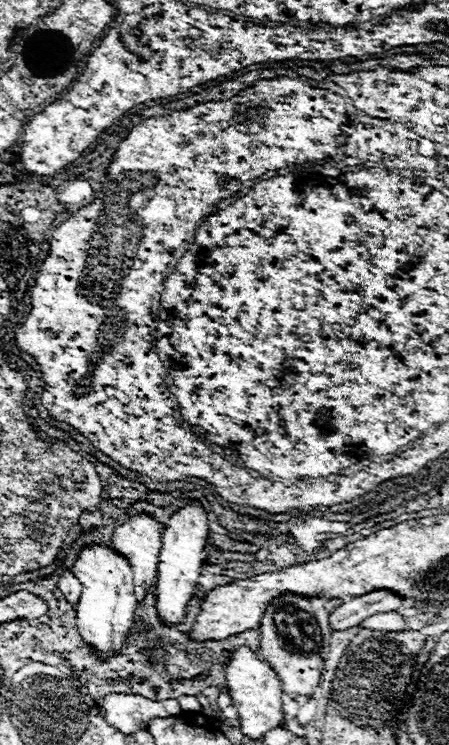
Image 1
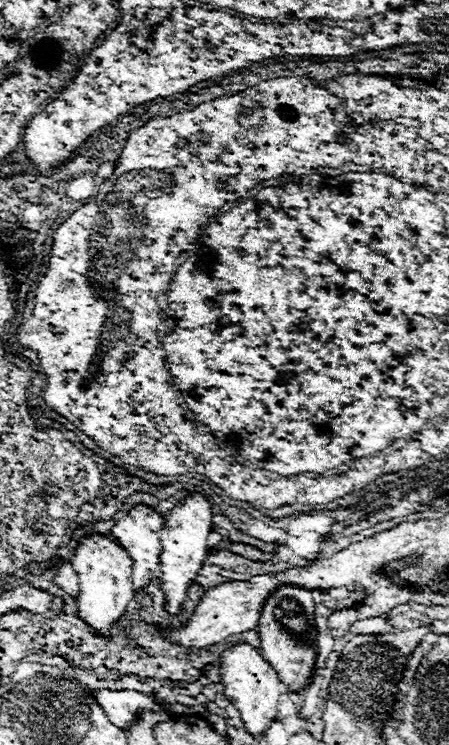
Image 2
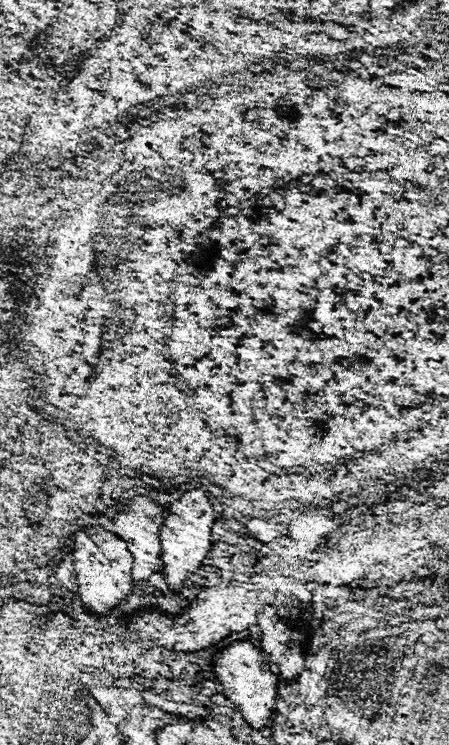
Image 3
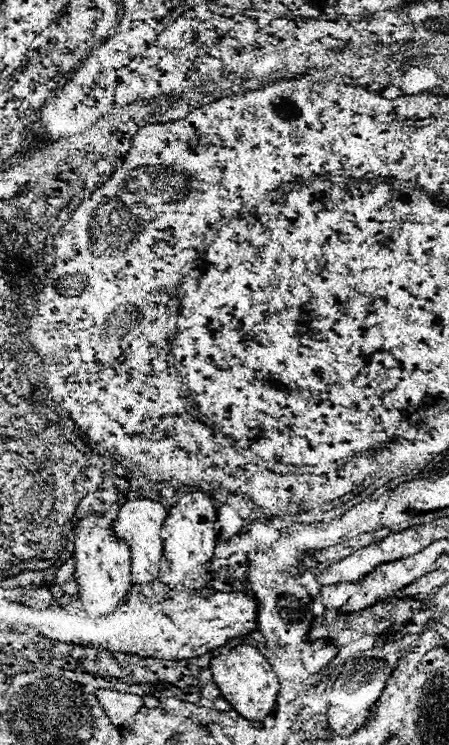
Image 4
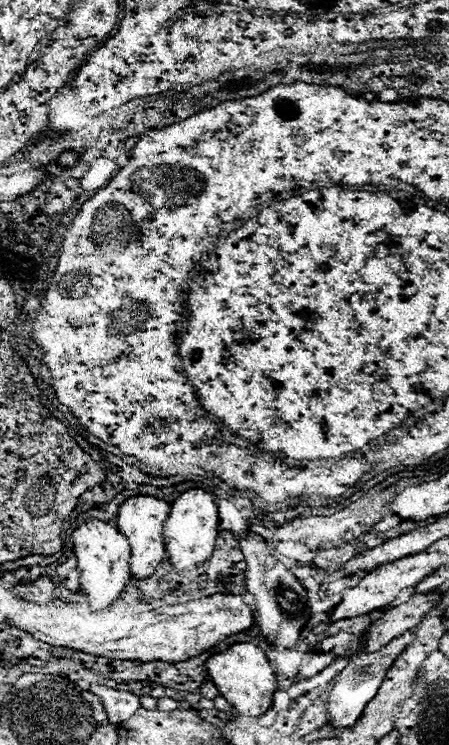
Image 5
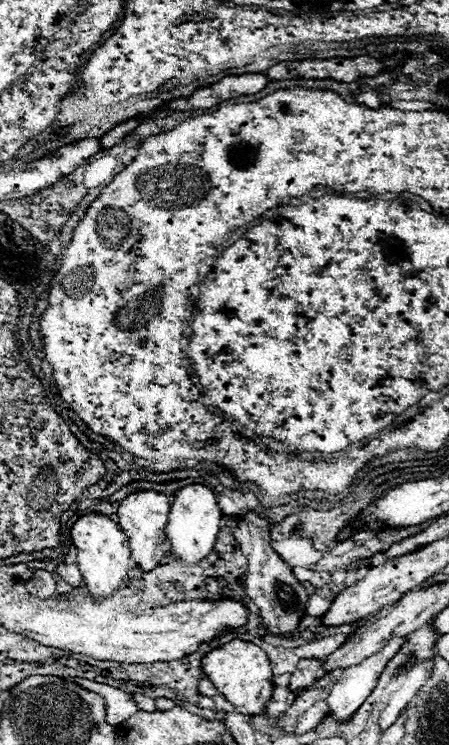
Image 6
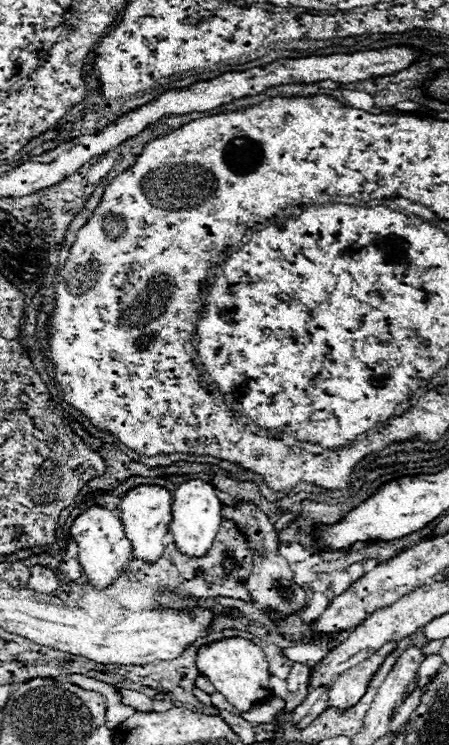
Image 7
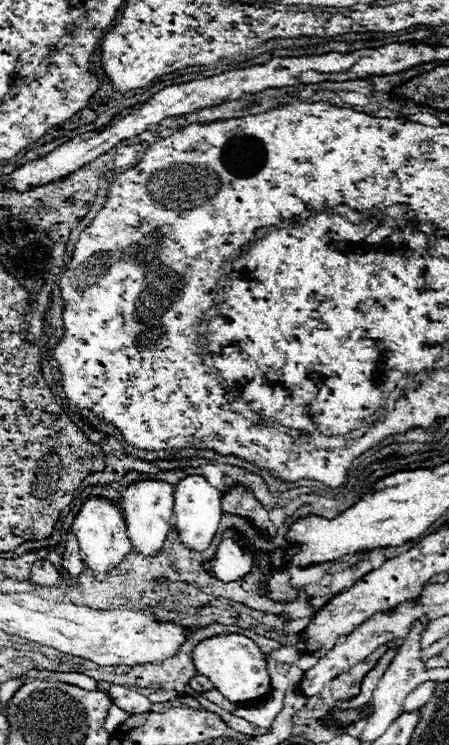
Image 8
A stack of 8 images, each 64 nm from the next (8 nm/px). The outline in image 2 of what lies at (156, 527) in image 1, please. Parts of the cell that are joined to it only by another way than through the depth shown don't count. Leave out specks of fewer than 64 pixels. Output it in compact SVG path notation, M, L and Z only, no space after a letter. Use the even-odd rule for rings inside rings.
M136 506L130 510L130 514L126 518L122 518L114 528L112 528L112 536L114 540L130 554L134 568L134 590L140 592L144 590L156 576L158 564L160 564L160 530L164 528L164 520L160 514L156 514L152 508L148 506Z

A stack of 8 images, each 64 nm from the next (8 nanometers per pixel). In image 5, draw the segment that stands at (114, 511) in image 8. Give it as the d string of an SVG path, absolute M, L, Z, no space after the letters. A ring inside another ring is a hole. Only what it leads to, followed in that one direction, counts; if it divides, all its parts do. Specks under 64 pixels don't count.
M94 518L86 520L72 532L72 542L80 574L80 588L90 602L112 602L112 592L114 598L116 594L124 592L124 586L130 582L130 544L112 524Z

